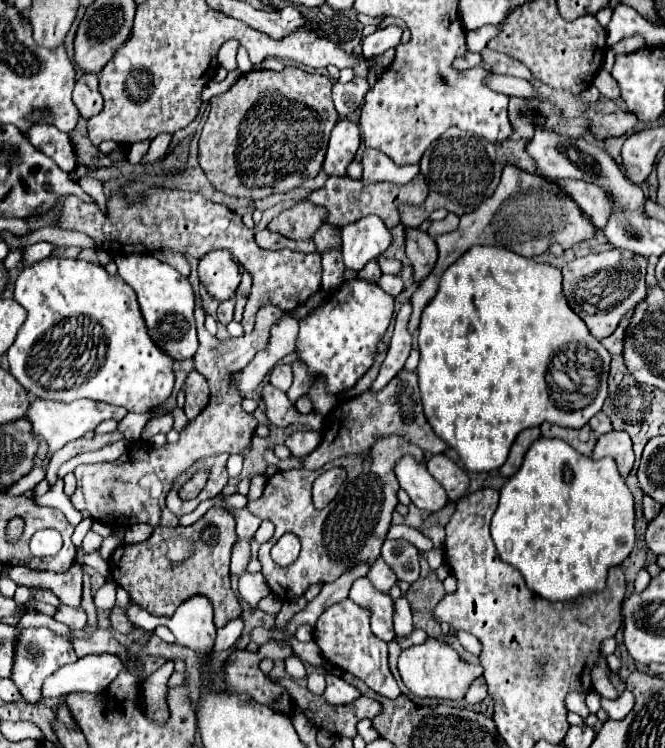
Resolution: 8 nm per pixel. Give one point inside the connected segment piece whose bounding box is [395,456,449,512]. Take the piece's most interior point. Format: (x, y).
(425, 492)

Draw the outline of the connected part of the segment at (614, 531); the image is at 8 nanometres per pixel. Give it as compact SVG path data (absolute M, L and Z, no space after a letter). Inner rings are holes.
M539 438L531 444L531 448L525 454L525 460L519 468L519 472L515 476L511 476L505 486L501 488L501 498L499 498L499 506L493 514L491 520L491 538L495 542L497 554L503 562L513 564L525 578L529 590L533 590L537 596L551 600L551 602L569 602L569 600L577 600L581 596L591 596L593 592L601 592L601 588L605 588L607 584L607 572L611 566L619 566L633 550L635 546L635 512L633 512L633 496L629 492L629 488L625 486L625 480L619 476L617 466L613 464L613 458L603 458L599 462L581 456L579 452L575 452L569 444L565 444L559 438Z

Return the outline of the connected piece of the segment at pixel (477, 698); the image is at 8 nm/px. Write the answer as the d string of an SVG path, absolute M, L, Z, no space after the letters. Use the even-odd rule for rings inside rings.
M481 676L481 678L473 680L473 684L471 684L469 692L465 694L465 702L467 702L467 704L479 704L479 702L483 702L483 700L485 700L485 696L487 695L488 687L487 684L485 684L485 678Z

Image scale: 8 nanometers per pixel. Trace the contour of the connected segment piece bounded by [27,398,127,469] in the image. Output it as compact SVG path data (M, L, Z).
M37 398L31 408L27 410L27 416L33 424L33 432L35 434L41 434L47 442L49 447L47 457L42 461L42 468L46 469L49 465L53 452L57 452L65 442L69 440L75 440L75 438L81 438L83 434L95 430L95 426L107 418L113 418L113 420L123 420L127 414L125 408L121 406L113 406L113 404L105 404L105 402L97 402L97 400L75 400L71 404L65 404L65 402L55 402L55 400L41 400Z

